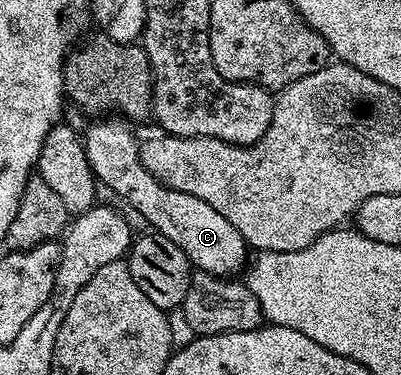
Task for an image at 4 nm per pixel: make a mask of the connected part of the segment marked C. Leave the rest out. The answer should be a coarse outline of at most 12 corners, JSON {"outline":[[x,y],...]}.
{"outline":[[119,118],[82,133],[96,181],[198,271],[238,277],[249,245],[225,214],[153,178]]}

